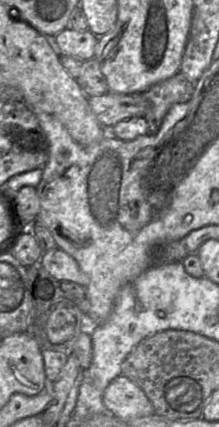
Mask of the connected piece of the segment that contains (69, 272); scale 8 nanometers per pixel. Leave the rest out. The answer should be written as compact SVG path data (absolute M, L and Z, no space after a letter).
M59 247L43 252L39 263L59 281L75 281L85 287L89 284L89 277L80 269L77 261Z

